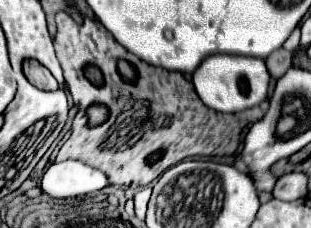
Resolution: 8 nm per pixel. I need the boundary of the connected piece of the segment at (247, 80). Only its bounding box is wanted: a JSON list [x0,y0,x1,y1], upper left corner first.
[193,55,269,113]

